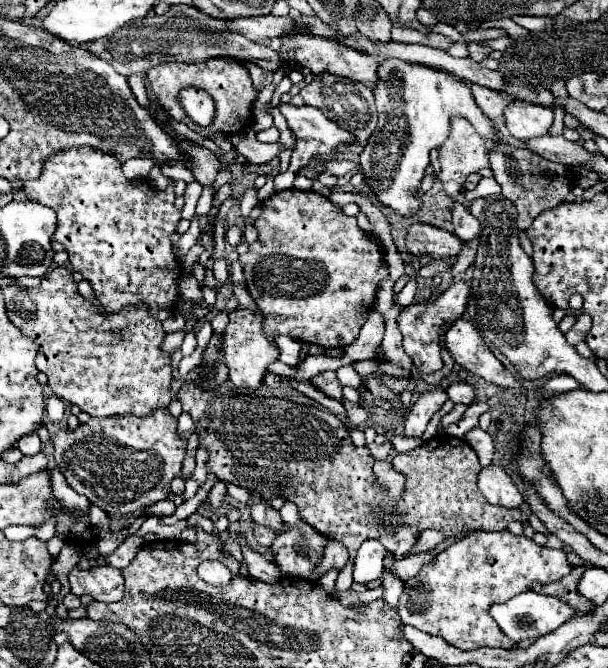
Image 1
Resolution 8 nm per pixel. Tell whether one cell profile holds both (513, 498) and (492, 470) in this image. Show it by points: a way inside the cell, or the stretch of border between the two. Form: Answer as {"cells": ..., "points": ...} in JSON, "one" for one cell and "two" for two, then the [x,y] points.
{"cells":"one","points":[[502,484]]}

